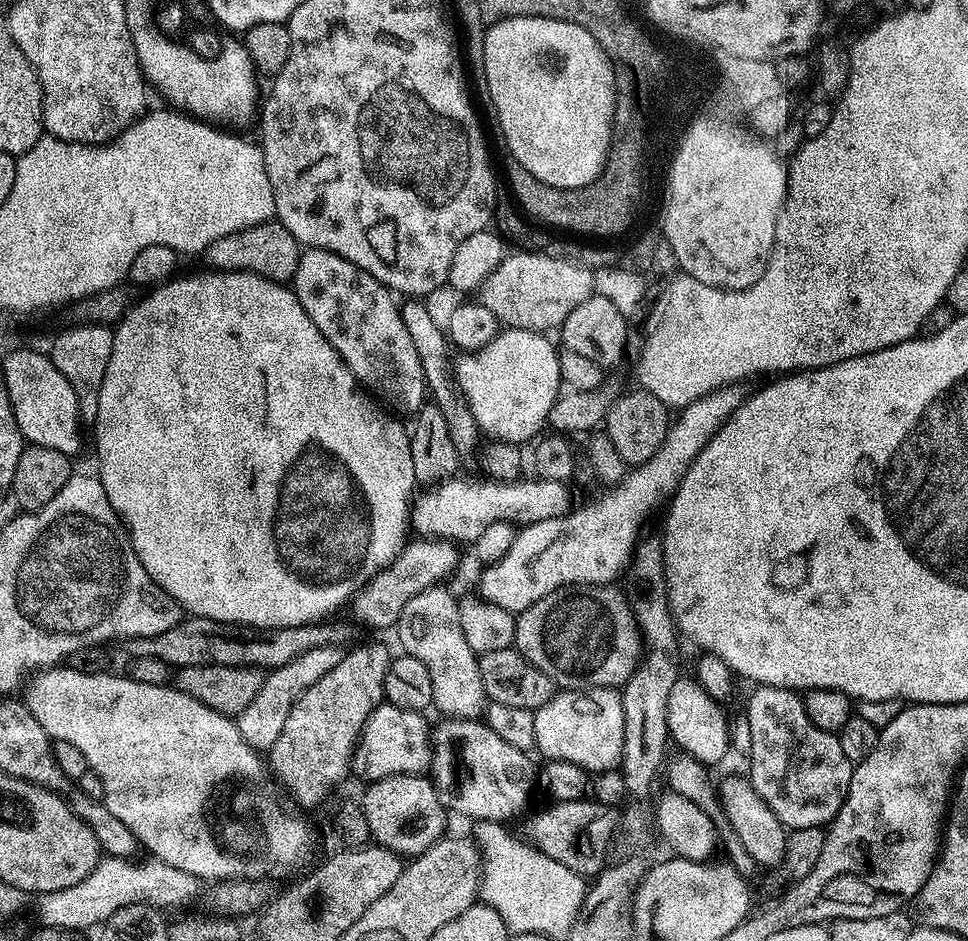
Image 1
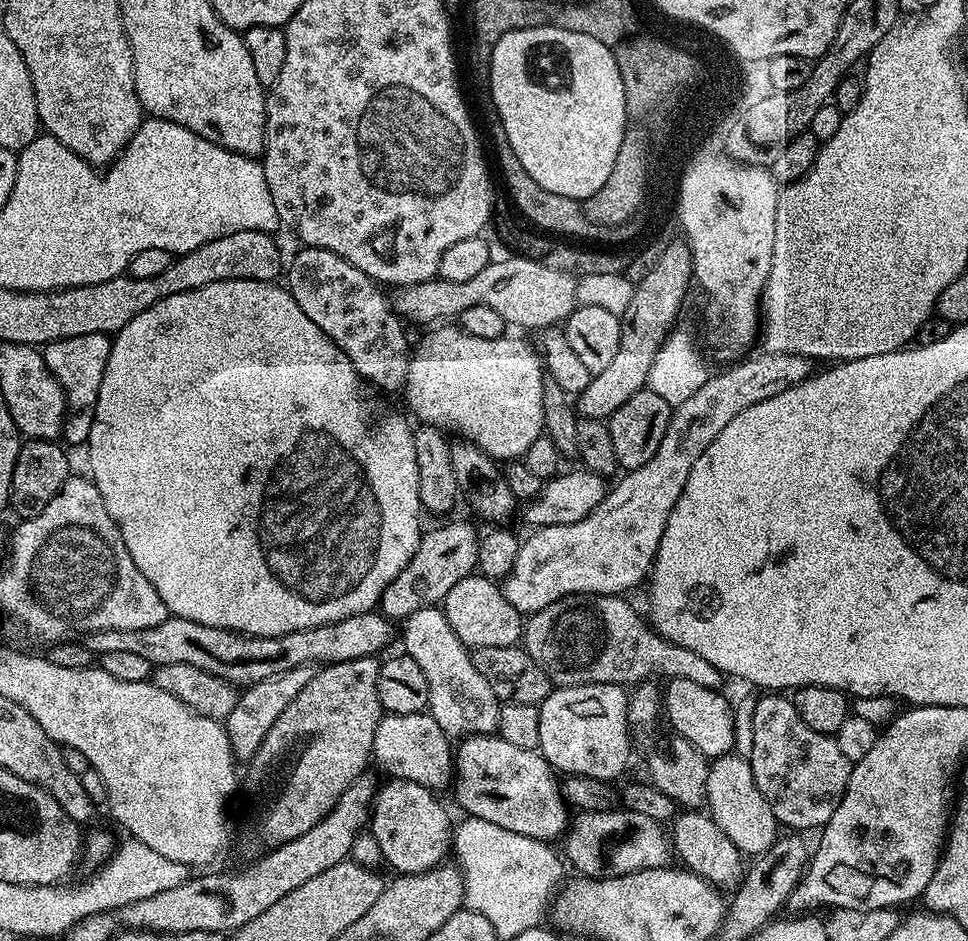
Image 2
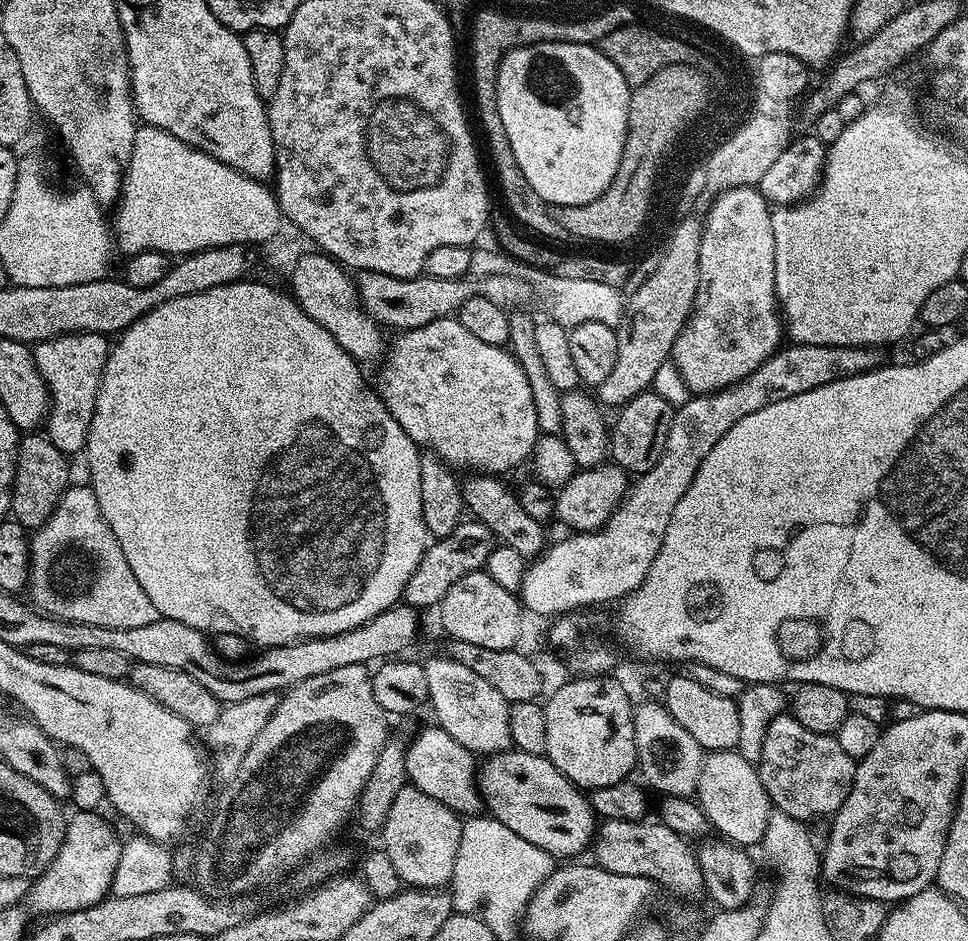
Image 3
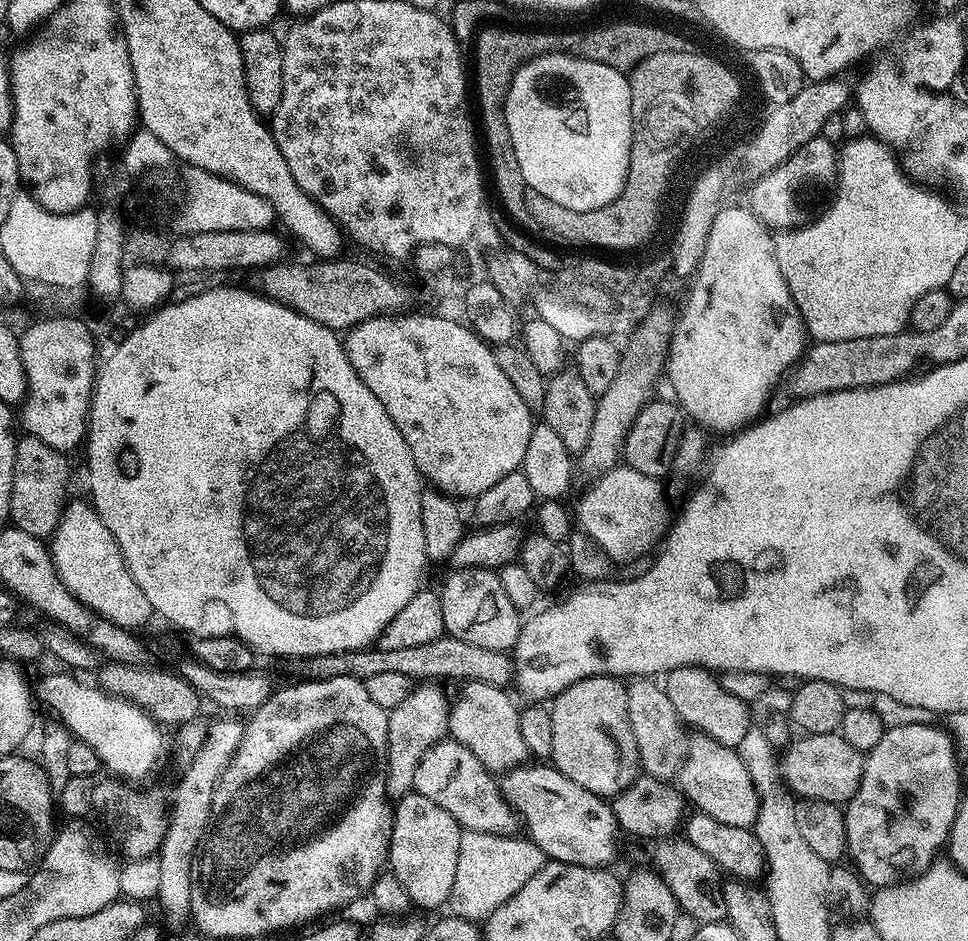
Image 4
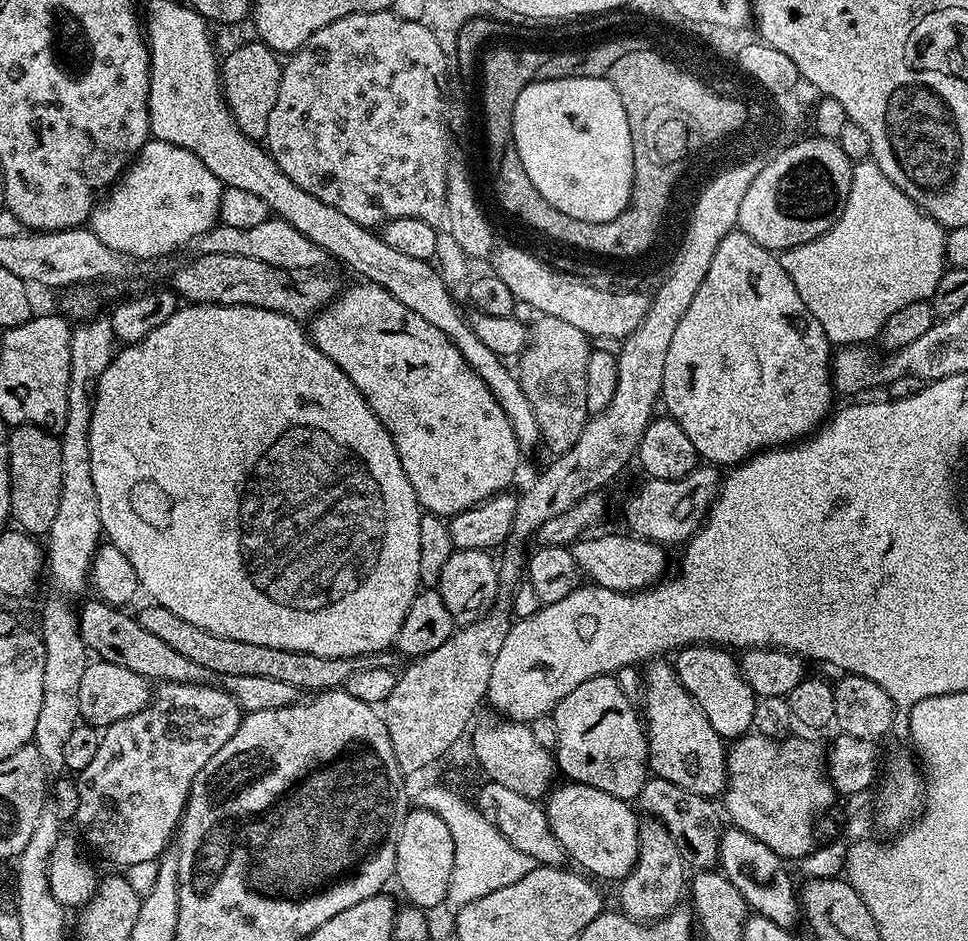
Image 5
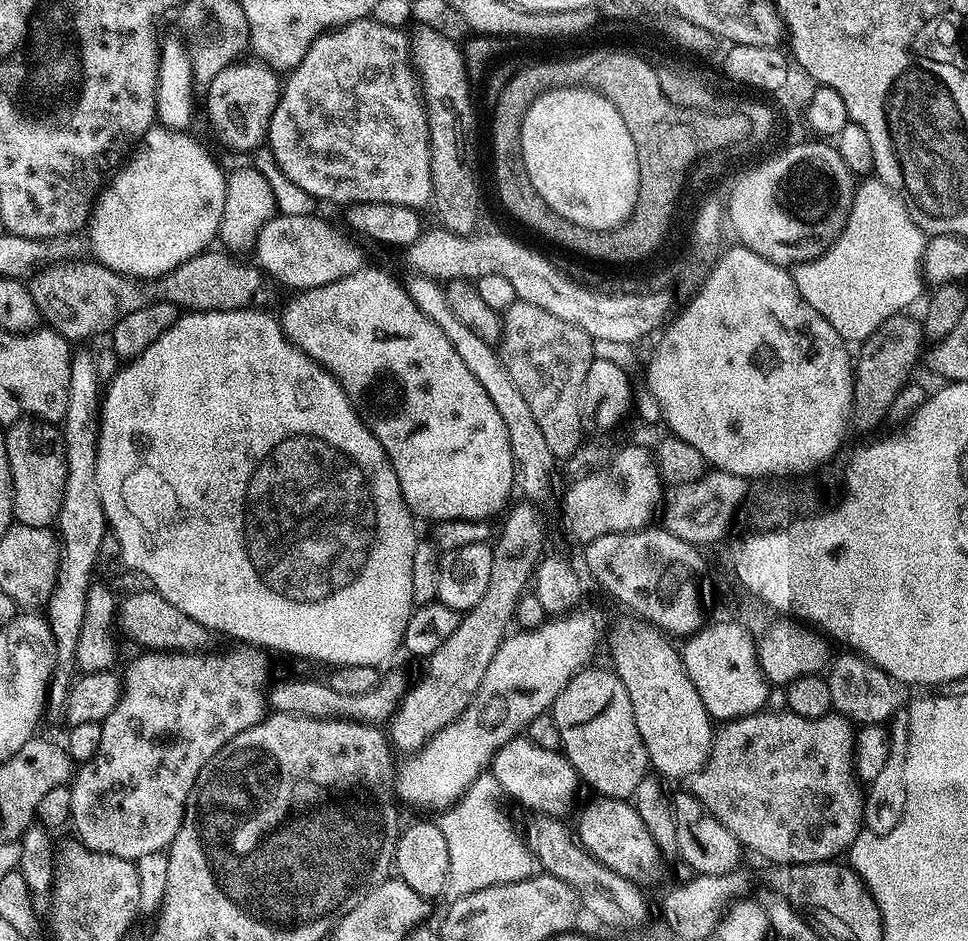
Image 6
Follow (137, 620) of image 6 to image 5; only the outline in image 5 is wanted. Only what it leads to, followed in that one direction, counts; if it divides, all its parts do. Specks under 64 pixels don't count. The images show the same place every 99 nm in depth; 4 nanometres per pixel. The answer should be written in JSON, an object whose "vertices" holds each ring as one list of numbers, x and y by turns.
{"vertices":[[153,603,144,613,139,613,140,625,154,638,162,638,182,658,190,658,190,662,198,662,198,666,206,666,217,677,223,678,230,674,258,674,258,678,275,678,278,682,286,682,297,688,302,694,315,694,317,692,331,692,343,689,344,682,354,670,367,668,392,668,392,652,385,650,371,656,319,656,306,654,302,650,282,650,278,646,258,646,254,642,238,642,234,638,219,636,213,632,202,630,202,626,194,626,194,622,186,622,186,618,178,618,162,605]]}

